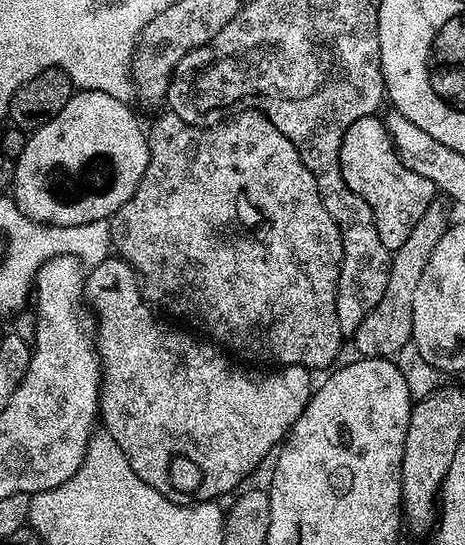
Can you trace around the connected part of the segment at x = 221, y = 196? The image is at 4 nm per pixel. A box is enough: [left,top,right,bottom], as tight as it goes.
[110,108,342,372]

